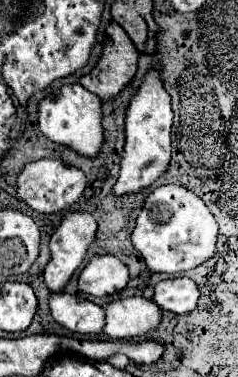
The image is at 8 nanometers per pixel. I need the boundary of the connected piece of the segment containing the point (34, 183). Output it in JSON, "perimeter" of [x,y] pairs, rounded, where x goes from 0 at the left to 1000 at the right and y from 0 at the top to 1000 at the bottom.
{"perimeter":[[[164,422],[164,427],[113,432],[105,448],[88,454],[71,475],[71,512],[139,560],[256,565],[340,528],[357,491],[366,491],[366,469],[349,454],[265,438],[256,422]]]}

